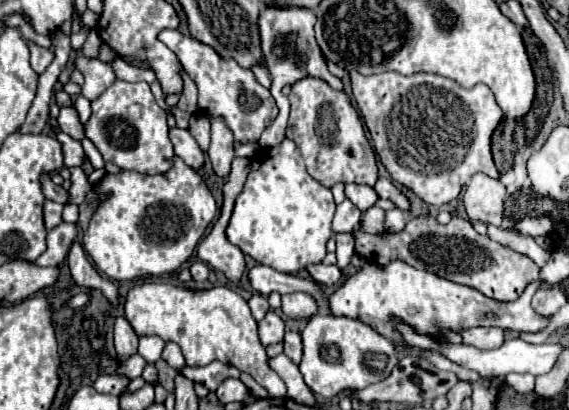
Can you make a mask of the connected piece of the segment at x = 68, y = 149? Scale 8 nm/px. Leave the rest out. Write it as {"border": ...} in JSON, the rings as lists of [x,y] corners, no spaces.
{"border":[[[50,118],[49,122],[52,127],[58,131],[56,137],[63,146],[64,165],[68,168],[81,166],[83,162],[82,160],[85,157],[81,143],[64,133],[60,128],[57,119]]]}

